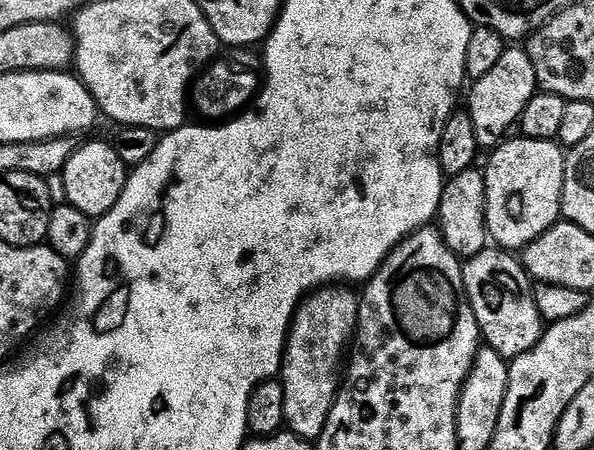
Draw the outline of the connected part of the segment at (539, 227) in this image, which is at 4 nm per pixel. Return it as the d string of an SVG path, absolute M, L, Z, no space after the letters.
M508 138L490 152L487 176L487 233L500 248L512 253L528 247L556 223L563 210L565 151L550 139Z

